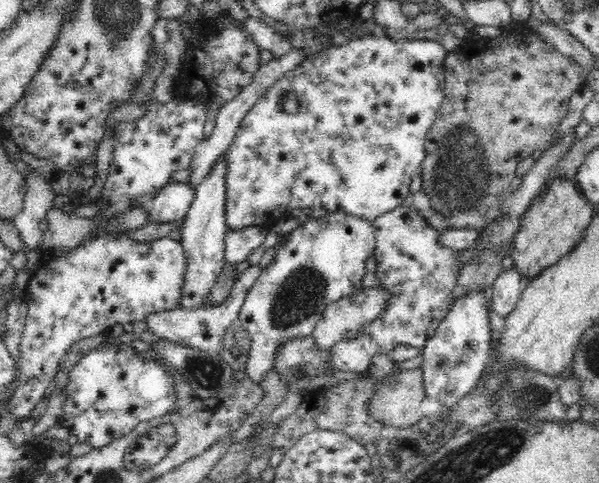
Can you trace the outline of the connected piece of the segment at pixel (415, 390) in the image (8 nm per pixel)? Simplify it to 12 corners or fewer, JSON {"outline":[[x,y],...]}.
{"outline":[[406,370],[378,386],[369,415],[408,428],[422,418],[423,370]]}

